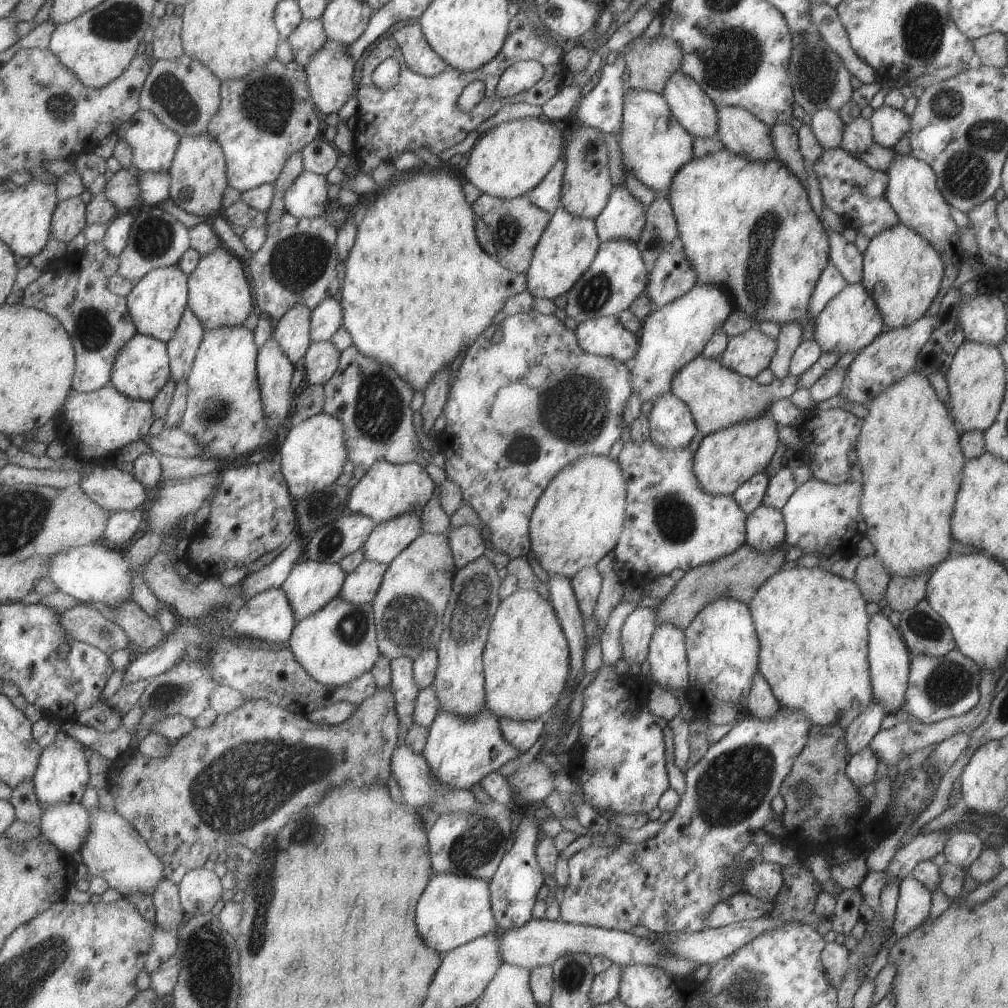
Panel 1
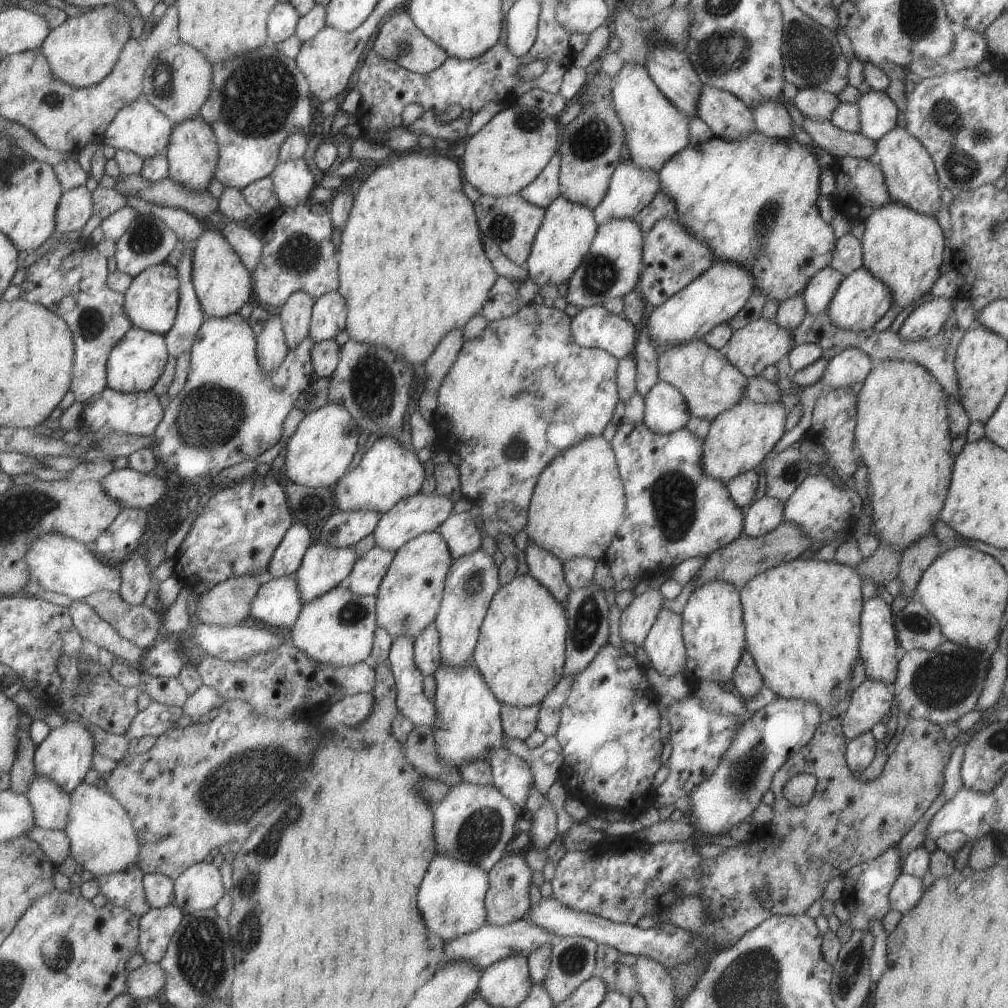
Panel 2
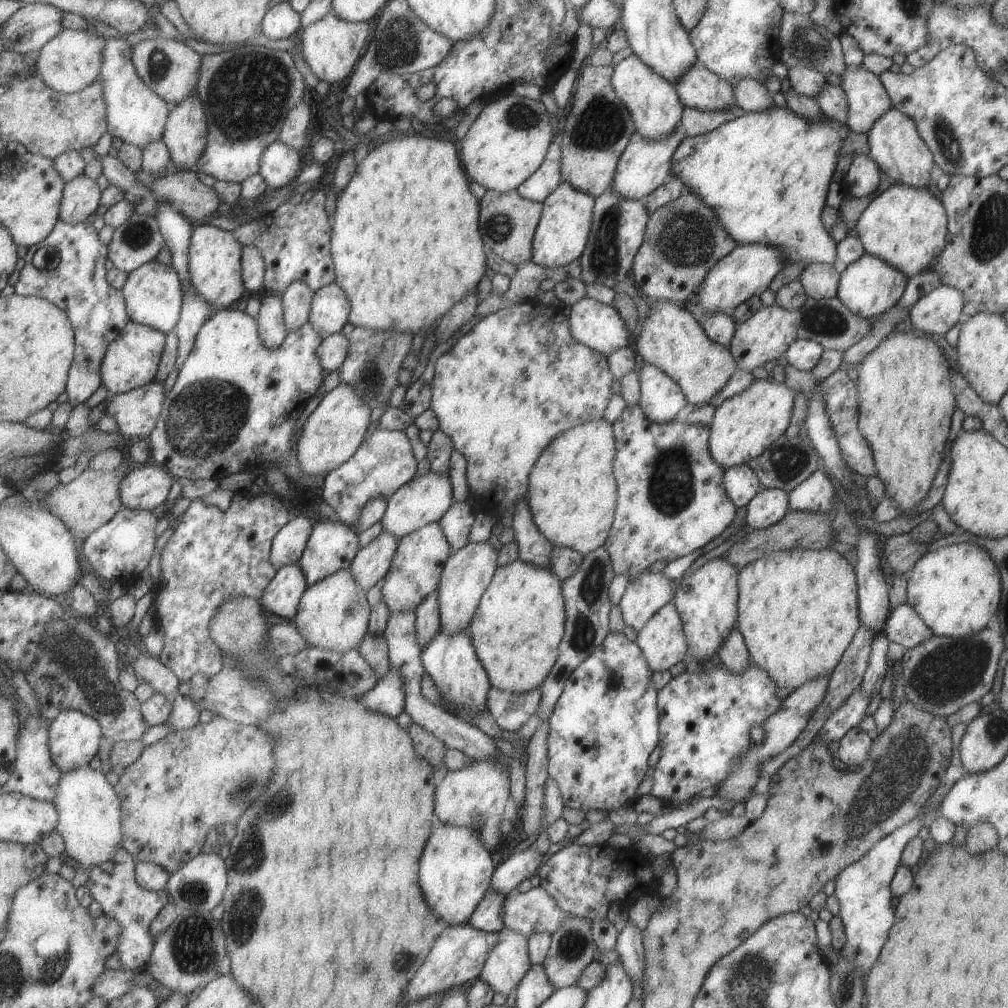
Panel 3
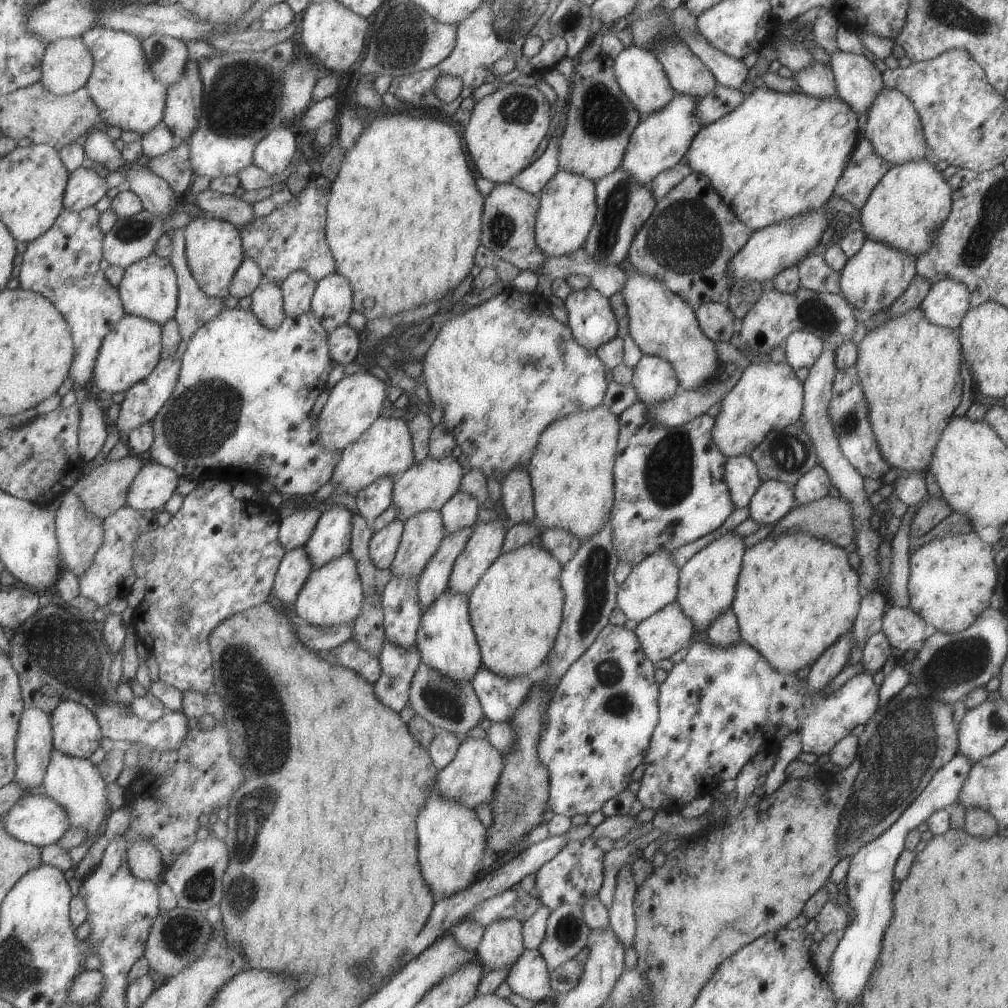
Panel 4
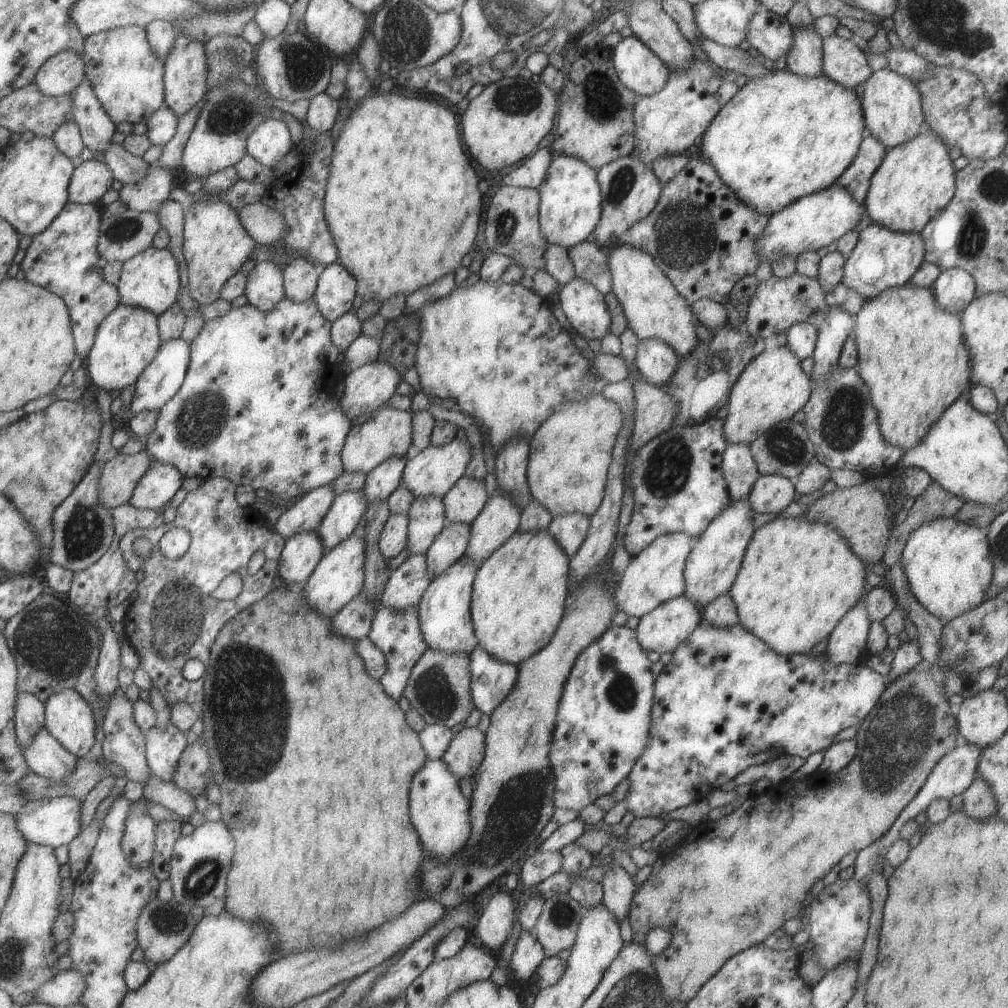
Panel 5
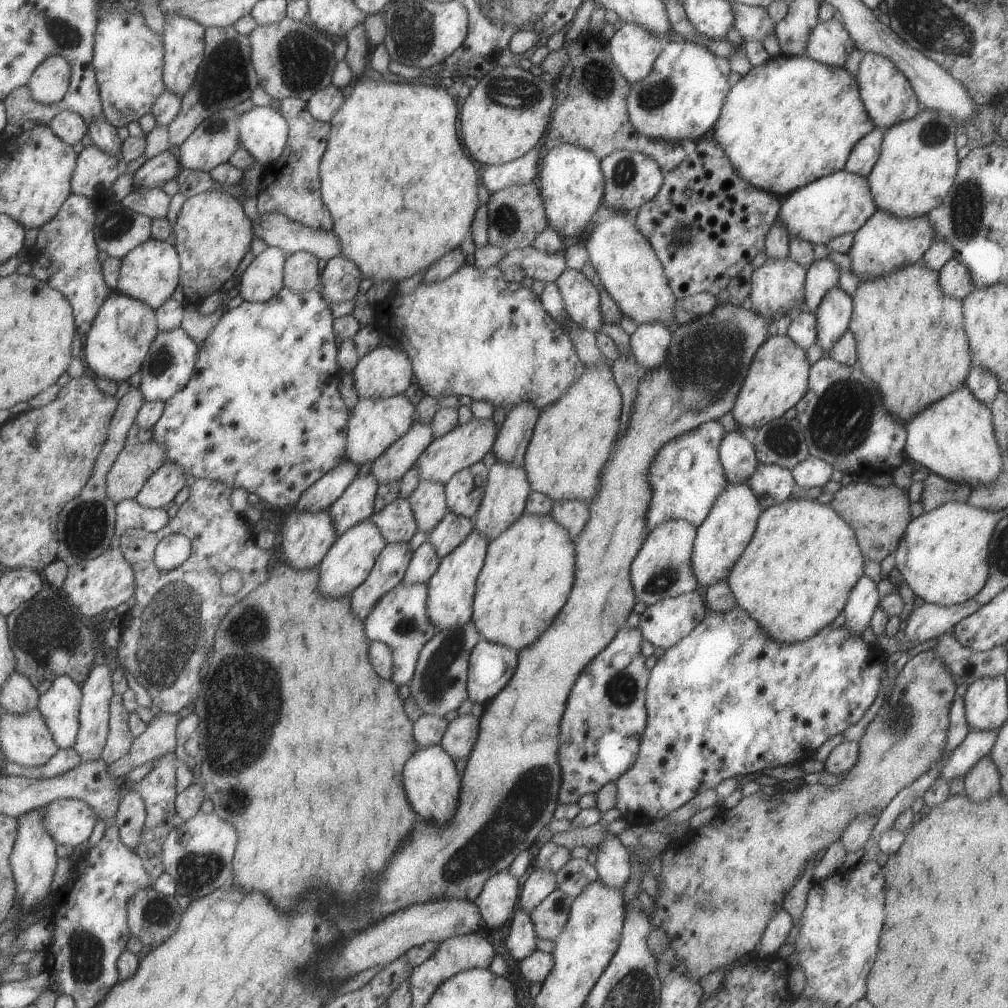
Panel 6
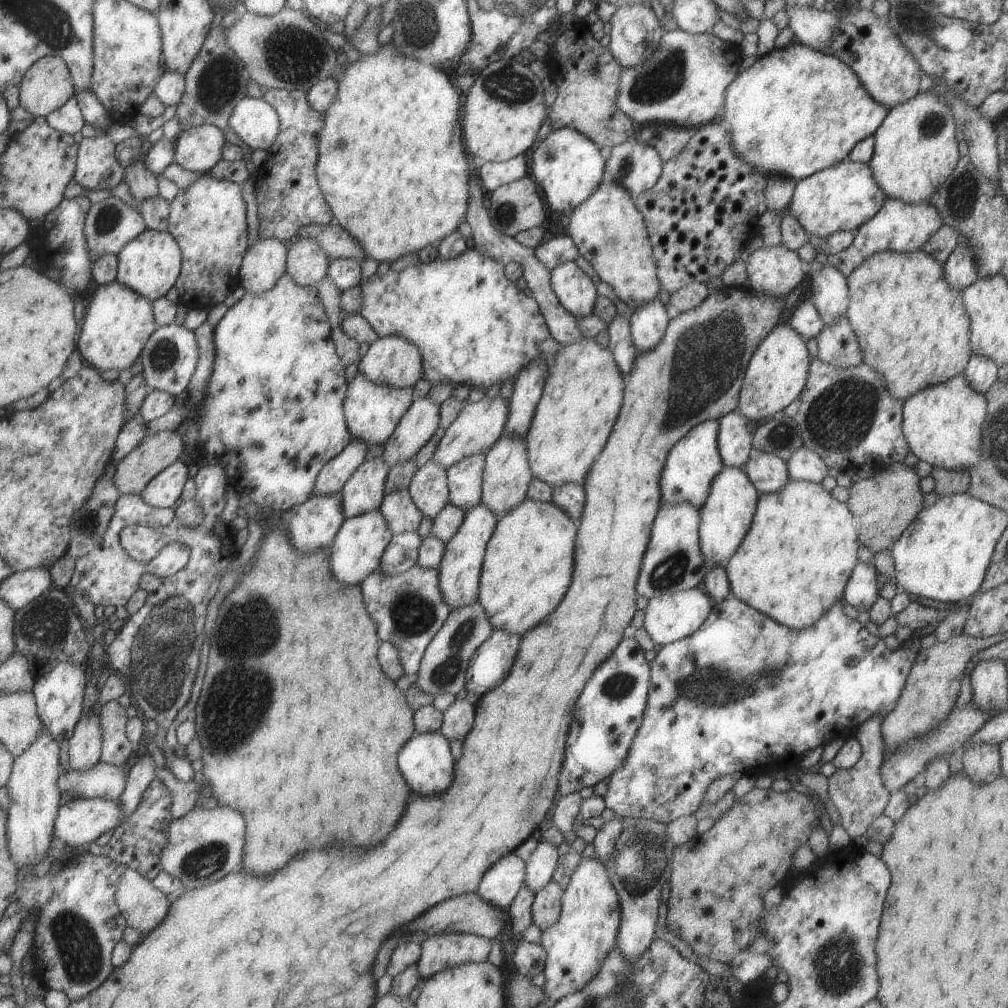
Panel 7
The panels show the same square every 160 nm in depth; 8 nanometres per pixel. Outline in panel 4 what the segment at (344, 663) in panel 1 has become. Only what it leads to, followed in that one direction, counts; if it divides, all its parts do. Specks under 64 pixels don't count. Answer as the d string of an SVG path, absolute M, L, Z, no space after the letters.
M348 551L325 562L321 568L312 570L297 594L293 610L300 620L305 620L312 626L327 627L333 624L347 624L347 622L354 622L357 618L363 598L364 593L357 575L356 563Z

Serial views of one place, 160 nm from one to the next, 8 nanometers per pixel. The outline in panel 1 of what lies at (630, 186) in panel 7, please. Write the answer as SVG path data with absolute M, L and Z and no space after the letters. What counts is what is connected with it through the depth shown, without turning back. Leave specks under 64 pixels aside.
M623 239L599 243L589 268L568 292L566 316L579 324L589 318L615 315L628 309L633 300L645 292L647 281L648 272L636 243Z

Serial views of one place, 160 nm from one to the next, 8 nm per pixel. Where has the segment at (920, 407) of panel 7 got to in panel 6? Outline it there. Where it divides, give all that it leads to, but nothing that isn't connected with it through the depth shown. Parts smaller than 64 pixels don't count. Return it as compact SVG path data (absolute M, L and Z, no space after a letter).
M965 385L916 413L904 424L904 429L904 449L909 462L925 467L929 473L971 488L995 481L1000 473L1002 458L992 425L992 412Z

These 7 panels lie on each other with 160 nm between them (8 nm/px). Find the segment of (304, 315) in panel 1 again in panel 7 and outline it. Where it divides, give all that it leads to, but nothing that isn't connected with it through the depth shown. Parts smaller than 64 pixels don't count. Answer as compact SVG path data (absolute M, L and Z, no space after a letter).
M301 237L287 244L286 269L290 279L299 287L316 286L326 276L327 257L314 241Z

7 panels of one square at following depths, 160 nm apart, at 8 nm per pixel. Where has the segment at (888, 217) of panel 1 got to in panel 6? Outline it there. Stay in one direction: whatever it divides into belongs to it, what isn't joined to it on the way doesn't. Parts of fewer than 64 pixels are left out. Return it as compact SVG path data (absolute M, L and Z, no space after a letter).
M877 128L862 136L850 150L844 170L860 177L866 177L879 156L882 138L882 130Z

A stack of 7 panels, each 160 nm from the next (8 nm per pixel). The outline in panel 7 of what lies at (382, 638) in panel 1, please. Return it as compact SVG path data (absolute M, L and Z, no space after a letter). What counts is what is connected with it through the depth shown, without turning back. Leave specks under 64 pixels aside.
M429 459L413 473L407 489L423 518L433 520L448 503L446 470Z

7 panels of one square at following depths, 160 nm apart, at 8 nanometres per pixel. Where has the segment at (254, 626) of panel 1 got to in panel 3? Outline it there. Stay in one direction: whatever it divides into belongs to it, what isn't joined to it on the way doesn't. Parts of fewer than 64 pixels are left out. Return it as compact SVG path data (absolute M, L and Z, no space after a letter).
M298 563L282 566L263 589L259 604L264 610L291 620L297 612L299 599L306 587Z

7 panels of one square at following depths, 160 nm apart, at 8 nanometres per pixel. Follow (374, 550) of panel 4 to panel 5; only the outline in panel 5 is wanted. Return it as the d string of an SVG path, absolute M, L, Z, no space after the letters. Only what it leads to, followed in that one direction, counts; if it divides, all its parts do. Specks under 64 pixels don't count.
M390 514L381 529L378 549L387 561L395 557L406 547L407 515Z

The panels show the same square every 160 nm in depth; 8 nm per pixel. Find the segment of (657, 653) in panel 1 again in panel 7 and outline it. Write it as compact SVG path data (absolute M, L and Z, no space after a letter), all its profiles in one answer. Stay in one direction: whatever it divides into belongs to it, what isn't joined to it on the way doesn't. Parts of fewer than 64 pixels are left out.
M697 587L673 592L670 595L654 596L648 600L643 610L644 619L642 627L651 637L654 644L663 646L695 632L695 629L699 628L699 625L711 612L712 605L713 600L705 596Z

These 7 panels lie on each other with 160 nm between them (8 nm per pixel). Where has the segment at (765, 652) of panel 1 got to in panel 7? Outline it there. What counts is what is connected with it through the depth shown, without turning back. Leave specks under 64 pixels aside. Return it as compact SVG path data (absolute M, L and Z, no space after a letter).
M789 479L781 490L758 496L751 526L747 534L743 537L743 540L739 543L739 546L735 549L735 552L726 560L725 566L723 567L731 592L735 598L742 600L747 606L772 618L776 623L782 624L790 629L801 630L813 624L824 612L827 612L831 608L834 602L842 600L843 589L847 584L847 579L853 567L858 563L857 550L859 550L859 544L858 527L855 518L845 503L840 503L833 499L829 492L823 490L820 483Z

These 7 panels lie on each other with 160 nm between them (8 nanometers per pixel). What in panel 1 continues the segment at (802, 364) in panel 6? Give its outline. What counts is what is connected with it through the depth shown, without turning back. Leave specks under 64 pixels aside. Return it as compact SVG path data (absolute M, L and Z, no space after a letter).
M764 415L705 435L693 455L692 471L699 488L710 495L732 496L751 476L763 473L779 444L776 426L771 417Z

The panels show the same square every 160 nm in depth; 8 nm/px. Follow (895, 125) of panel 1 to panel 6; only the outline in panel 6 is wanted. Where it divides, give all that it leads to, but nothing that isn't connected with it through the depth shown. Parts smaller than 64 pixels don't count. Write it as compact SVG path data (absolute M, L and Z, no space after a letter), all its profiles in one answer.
M834 19L820 22L811 29L806 42L806 56L818 63L843 68L854 48L849 33Z

